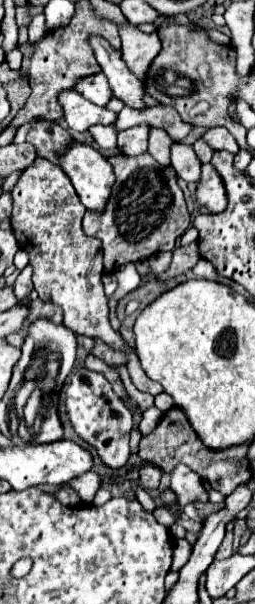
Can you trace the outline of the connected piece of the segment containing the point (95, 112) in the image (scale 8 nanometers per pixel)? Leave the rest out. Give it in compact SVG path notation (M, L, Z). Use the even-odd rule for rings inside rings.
M64 90L58 100L64 108L66 124L76 132L86 132L92 124L114 124L116 120L116 112L88 102L74 90Z

